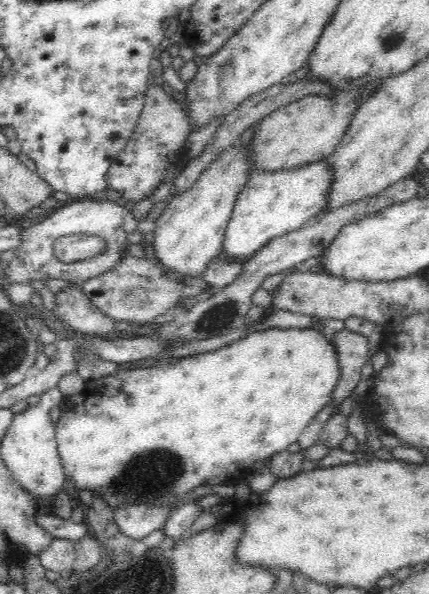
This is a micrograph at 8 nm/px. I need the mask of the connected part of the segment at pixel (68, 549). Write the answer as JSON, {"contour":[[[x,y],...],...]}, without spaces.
{"contour":[[[54,538],[51,544],[39,554],[43,569],[61,574],[65,570],[73,570],[76,559],[76,543],[65,538]]]}

